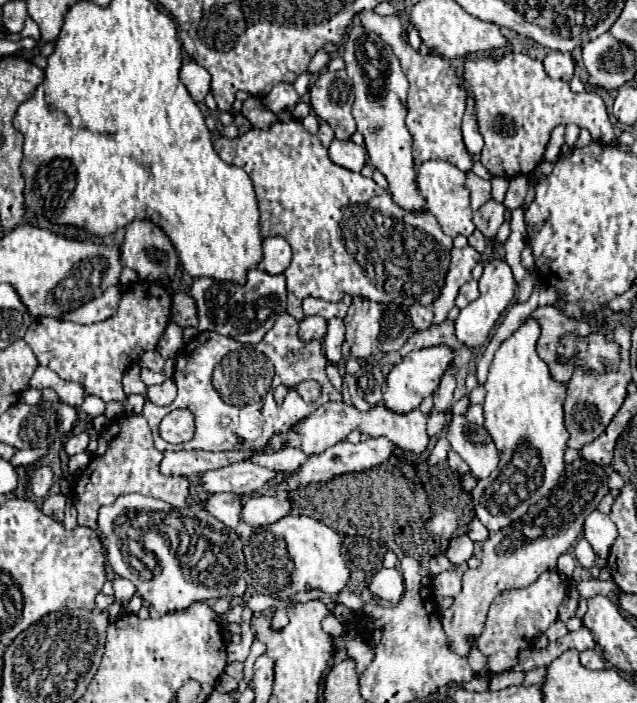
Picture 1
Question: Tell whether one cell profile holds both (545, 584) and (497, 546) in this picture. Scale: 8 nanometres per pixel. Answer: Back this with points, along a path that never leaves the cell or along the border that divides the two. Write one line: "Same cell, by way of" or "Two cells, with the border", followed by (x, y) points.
Two cells, with the border (481, 635), (484, 632), (489, 608), (497, 596), (510, 589), (526, 588), (533, 584), (543, 572), (556, 569)

